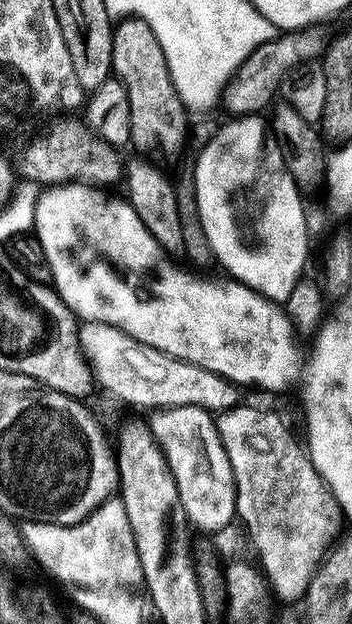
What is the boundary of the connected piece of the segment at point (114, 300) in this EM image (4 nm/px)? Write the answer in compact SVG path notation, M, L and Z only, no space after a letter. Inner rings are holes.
M74 180L63 182L58 185L50 185L48 188L42 189L36 196L35 205L33 207L33 226L37 239L41 242L43 252L49 261L49 267L53 273L52 285L55 287L61 299L69 305L70 310L81 320L93 320L98 322L106 322L108 325L117 326L124 333L137 339L145 346L153 349L161 350L164 354L169 354L179 361L189 362L197 365L199 368L206 369L207 372L215 373L221 378L234 383L245 386L262 386L265 390L285 390L293 381L300 379L303 374L303 354L297 351L297 346L293 343L293 334L295 335L295 327L289 321L289 315L278 303L271 302L269 299L257 294L250 286L245 286L242 282L236 280L225 280L222 286L215 282L203 282L196 278L196 273L184 274L177 266L172 266L170 255L164 253L158 244L154 231L148 230L143 224L143 220L139 220L139 216L135 212L135 208L124 197L112 198L108 194L109 190L102 188L100 185L90 184L85 180ZM93 262L97 262L97 266L101 269L102 278L98 280L97 286L93 283Z

